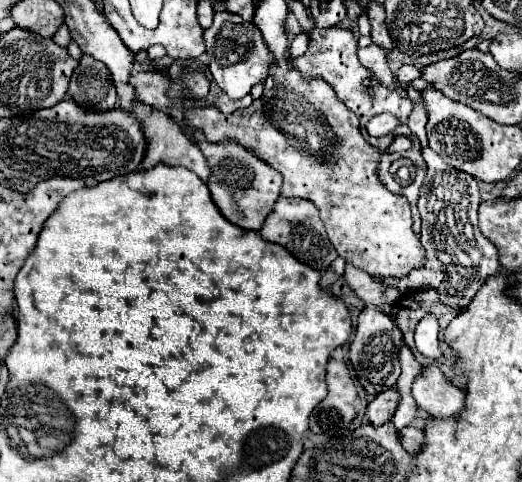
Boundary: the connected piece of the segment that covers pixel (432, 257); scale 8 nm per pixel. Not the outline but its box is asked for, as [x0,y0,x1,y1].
[383,147,497,311]

